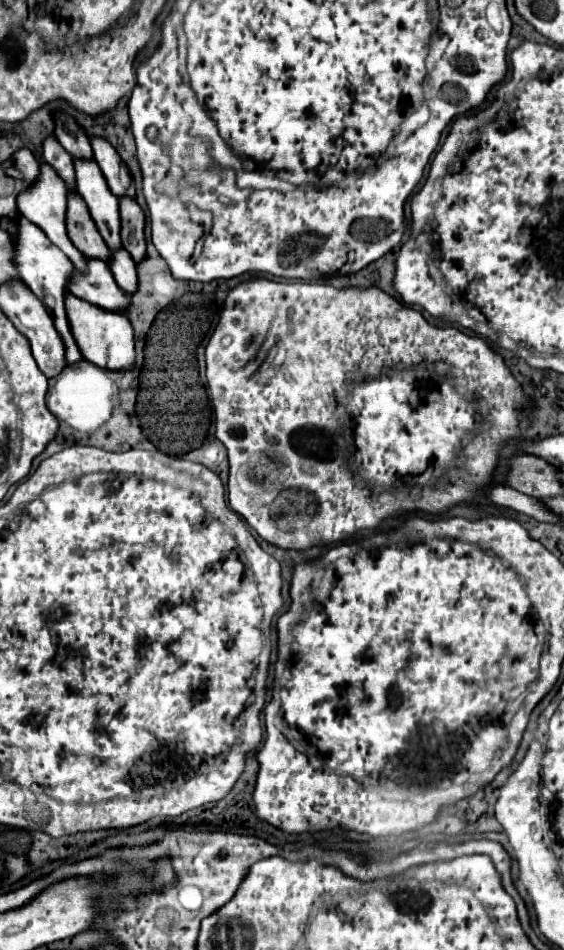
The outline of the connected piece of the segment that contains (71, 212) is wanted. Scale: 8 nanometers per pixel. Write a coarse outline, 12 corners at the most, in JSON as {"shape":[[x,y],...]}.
{"shape":[[68,195],[68,235],[90,259],[108,257],[84,199]]}

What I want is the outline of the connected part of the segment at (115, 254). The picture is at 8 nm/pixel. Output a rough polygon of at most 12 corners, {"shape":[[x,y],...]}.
{"shape":[[112,251],[108,263],[116,283],[136,293],[136,261],[128,251]]}

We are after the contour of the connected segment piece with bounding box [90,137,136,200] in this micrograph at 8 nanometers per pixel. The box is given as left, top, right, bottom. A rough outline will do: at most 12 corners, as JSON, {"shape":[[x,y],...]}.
{"shape":[[90,139],[110,191],[116,197],[136,199],[120,183],[124,161],[106,139]]}

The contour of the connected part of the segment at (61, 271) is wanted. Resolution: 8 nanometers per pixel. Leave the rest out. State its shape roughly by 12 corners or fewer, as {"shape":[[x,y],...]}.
{"shape":[[26,217],[14,235],[22,281],[48,307],[66,361],[82,361],[64,307],[72,261]]}

